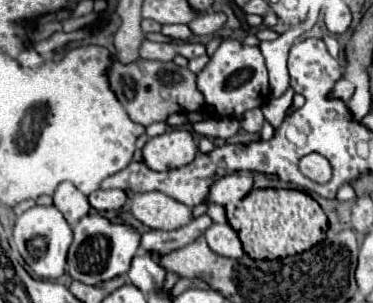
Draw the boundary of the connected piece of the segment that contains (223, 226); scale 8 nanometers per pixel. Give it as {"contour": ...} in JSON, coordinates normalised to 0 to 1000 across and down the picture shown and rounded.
{"contour":[[[571,736],[550,762],[550,789],[582,842],[598,842],[614,855],[641,855],[651,842],[646,795],[641,795],[635,769],[619,756],[619,743],[609,743],[609,736]]]}

